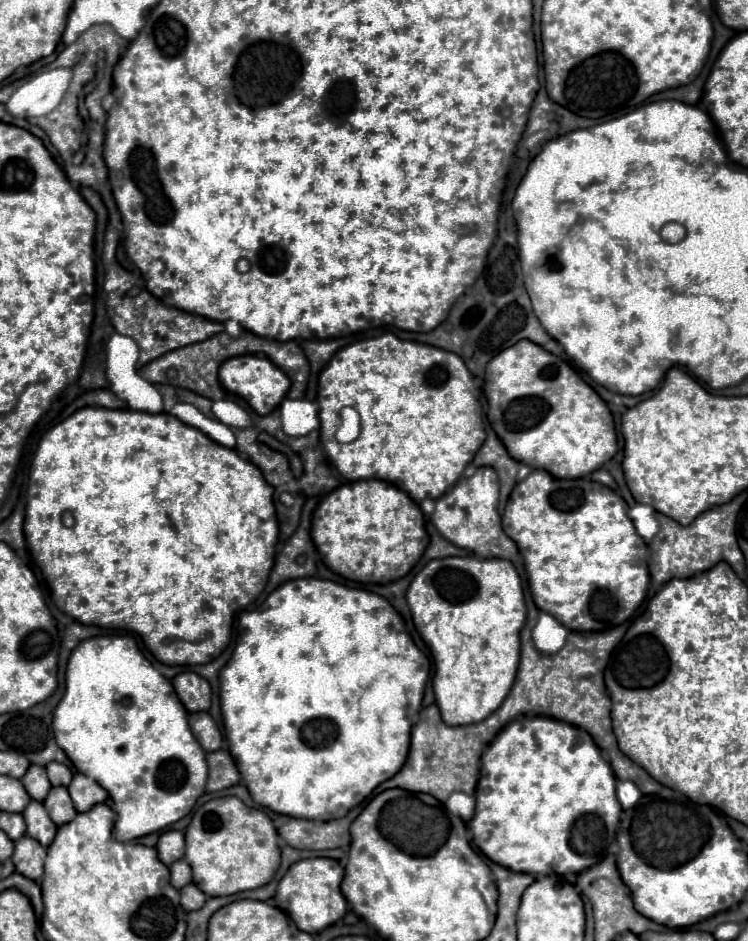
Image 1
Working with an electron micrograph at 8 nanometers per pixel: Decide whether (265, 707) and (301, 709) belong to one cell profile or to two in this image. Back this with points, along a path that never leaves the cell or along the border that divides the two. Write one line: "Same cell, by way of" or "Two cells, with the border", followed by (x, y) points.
Same cell, by way of (283, 712)

